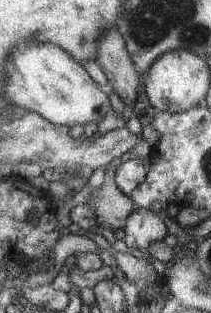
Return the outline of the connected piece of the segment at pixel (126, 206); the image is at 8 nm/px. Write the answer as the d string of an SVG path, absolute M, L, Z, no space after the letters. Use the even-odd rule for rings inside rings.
M113 168L106 170L103 187L98 190L93 188L91 198L86 200L95 209L98 222L103 227L109 227L112 231L124 230L127 217L136 209L130 196L123 194L117 188L114 179Z

